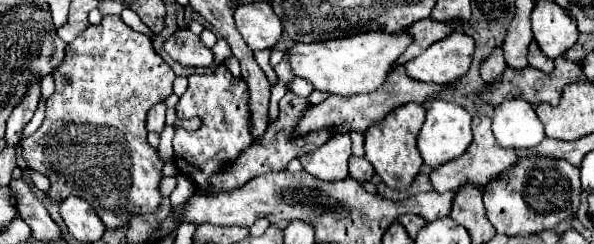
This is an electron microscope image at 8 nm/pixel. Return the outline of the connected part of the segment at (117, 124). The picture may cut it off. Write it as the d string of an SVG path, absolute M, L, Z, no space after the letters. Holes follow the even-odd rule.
M103 16L97 26L89 26L65 46L65 58L51 76L55 80L55 94L45 102L47 112L43 126L21 140L27 168L45 174L51 180L51 188L45 192L47 198L51 202L61 202L67 196L79 196L97 210L107 228L127 224L133 214L155 212L161 202L159 180L163 162L159 160L157 150L147 142L145 120L151 106L173 92L175 72L155 52L151 38L131 30L121 16ZM63 74L71 78L69 84L63 80Z

